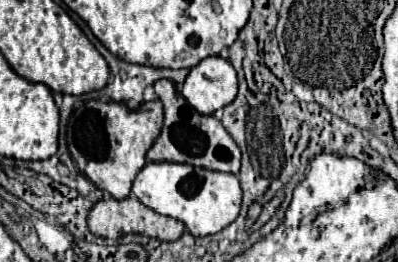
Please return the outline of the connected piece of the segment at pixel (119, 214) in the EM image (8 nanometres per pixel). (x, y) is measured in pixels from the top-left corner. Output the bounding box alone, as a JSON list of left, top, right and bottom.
[87,194,185,242]

